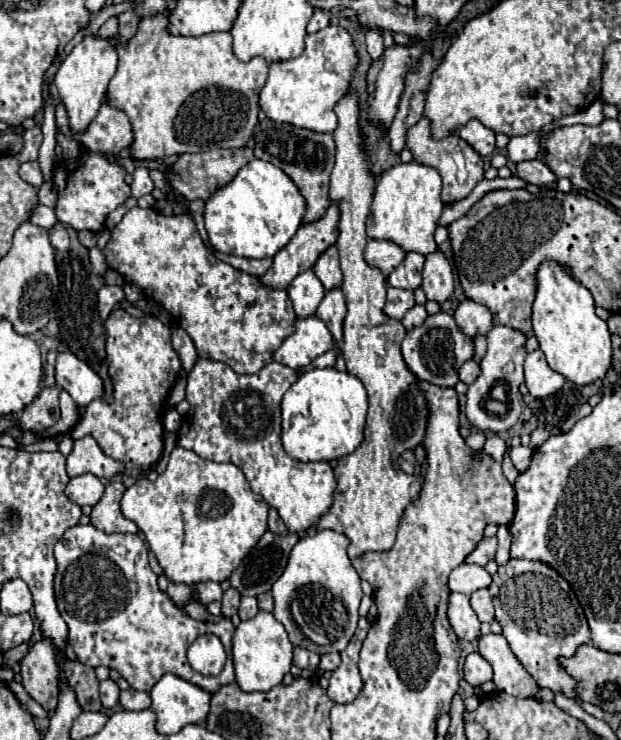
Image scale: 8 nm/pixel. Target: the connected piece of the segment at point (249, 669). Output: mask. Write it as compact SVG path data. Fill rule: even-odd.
M259 610L255 618L243 620L233 634L233 664L237 684L243 692L269 692L273 686L281 684L283 676L291 668L293 644L285 628L273 618L271 612Z

